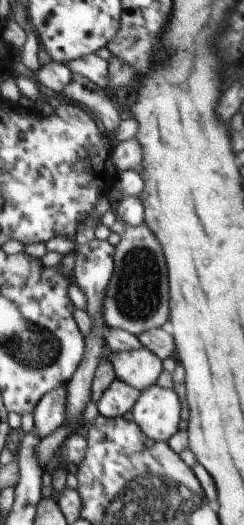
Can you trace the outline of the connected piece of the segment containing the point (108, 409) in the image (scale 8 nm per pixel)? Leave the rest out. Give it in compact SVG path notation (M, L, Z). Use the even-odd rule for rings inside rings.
M115 379L96 403L99 414L107 418L115 418L132 411L141 391L131 385Z

